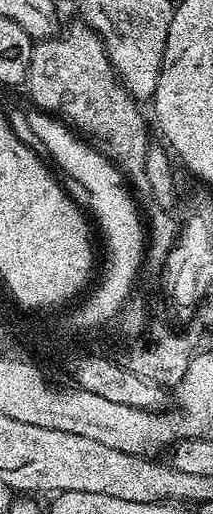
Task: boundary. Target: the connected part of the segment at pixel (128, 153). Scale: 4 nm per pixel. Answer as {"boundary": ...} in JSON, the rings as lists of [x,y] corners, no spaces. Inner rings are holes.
{"boundary":[[[76,20],[56,35],[34,44],[24,88],[29,88],[29,97],[38,110],[66,123],[121,170],[137,205],[147,218],[148,260],[161,263],[176,242],[179,221],[169,214],[166,206],[158,203],[151,182],[147,180],[145,157],[149,154],[151,142],[145,117],[141,114],[142,106],[122,87],[100,35],[84,20]]]}

